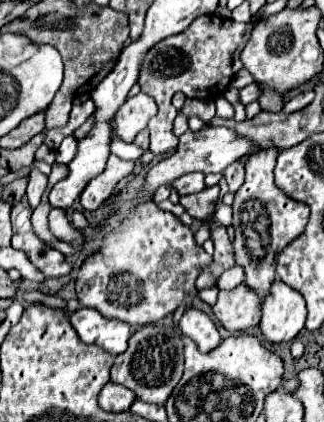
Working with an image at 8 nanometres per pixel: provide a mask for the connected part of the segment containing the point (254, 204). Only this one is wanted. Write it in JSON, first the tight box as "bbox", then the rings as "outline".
{"bbox":[234,148,308,296],"outline":[[[260,148],[252,152],[246,158],[246,180],[240,186],[240,190],[234,196],[234,254],[236,264],[240,264],[246,272],[246,284],[256,290],[260,296],[266,296],[270,290],[270,284],[276,276],[276,254],[290,244],[296,236],[302,234],[306,222],[308,222],[308,206],[296,200],[290,200],[290,196],[284,196],[284,192],[274,184],[274,166],[276,166],[278,148]]]}

